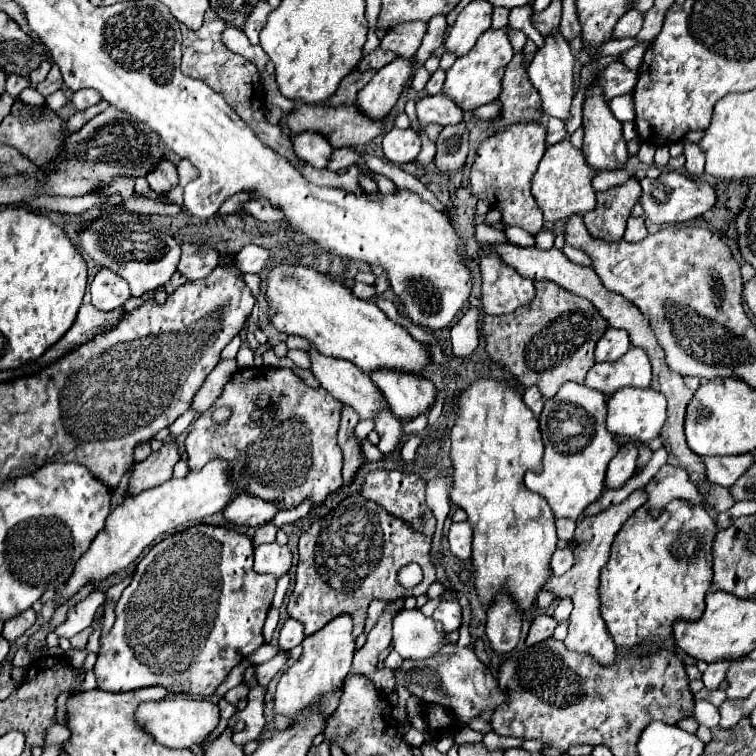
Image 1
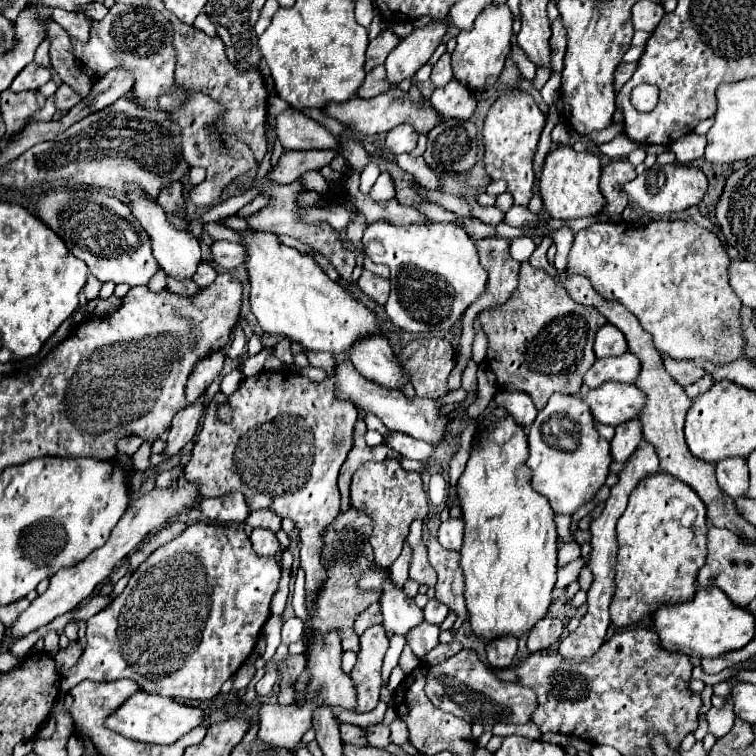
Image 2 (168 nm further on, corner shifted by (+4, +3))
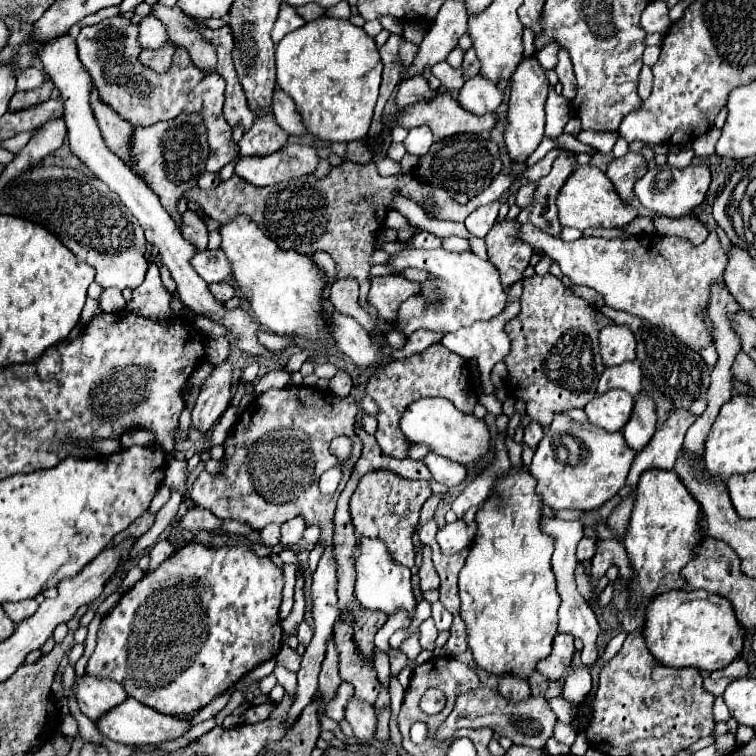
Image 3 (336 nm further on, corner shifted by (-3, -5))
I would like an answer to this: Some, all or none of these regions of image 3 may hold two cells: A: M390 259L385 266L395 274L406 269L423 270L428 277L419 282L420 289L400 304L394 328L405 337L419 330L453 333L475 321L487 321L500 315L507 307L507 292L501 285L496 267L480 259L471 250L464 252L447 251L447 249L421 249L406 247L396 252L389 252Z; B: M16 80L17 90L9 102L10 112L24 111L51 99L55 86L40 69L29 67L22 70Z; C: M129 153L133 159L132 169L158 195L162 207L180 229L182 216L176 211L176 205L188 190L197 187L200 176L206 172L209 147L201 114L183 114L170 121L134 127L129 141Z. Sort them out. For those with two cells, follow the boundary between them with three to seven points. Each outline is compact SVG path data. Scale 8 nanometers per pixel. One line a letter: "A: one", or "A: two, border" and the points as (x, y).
A: one
B: two, border (48, 80), (32, 90), (17, 90)
C: one

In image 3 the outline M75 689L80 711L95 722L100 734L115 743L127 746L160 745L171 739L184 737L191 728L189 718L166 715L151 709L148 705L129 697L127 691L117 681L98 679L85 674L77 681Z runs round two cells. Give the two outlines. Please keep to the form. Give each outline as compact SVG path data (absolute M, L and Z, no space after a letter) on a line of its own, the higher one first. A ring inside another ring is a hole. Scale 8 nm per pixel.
M88 674L77 681L75 689L80 711L93 722L129 699L127 691L117 681L98 679Z
M129 697L122 704L118 704L114 709L108 711L104 717L98 718L95 726L100 734L106 736L106 738L127 746L160 745L171 739L184 737L191 728L189 718L159 713L156 709L151 709L151 707L140 703L133 697Z

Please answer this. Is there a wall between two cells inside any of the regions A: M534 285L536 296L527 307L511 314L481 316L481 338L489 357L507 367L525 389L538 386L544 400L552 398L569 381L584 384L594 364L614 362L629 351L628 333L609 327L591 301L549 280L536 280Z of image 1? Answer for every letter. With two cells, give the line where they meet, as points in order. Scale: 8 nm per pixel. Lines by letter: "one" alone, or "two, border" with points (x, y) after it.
A: two, border (608, 326), (594, 345), (593, 359), (596, 362)

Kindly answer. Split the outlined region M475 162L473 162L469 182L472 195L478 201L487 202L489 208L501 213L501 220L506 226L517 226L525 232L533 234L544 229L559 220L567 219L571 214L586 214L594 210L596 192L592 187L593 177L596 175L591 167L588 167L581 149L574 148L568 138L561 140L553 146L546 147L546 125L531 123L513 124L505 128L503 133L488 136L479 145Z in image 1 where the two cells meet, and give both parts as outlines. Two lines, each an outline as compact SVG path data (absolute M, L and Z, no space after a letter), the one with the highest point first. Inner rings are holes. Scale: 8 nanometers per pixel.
M531 123L513 124L503 133L488 136L479 145L473 162L469 182L472 195L478 201L487 202L489 208L501 213L501 220L506 226L517 226L533 234L546 227L542 211L531 194L531 180L538 168L546 149L546 125Z
M568 138L546 147L531 180L531 194L542 211L545 224L551 225L567 219L571 214L583 215L594 210L597 201L592 180L595 175L591 167L588 167L582 150L574 148Z

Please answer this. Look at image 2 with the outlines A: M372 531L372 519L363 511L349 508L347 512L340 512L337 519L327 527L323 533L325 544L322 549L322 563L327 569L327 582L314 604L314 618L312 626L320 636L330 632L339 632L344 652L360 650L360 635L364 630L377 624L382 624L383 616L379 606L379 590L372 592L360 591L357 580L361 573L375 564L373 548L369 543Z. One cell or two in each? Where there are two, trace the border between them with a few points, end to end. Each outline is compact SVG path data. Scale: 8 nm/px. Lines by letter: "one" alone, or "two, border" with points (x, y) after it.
A: two, border (377, 602), (369, 604), (354, 619), (352, 628), (359, 636)

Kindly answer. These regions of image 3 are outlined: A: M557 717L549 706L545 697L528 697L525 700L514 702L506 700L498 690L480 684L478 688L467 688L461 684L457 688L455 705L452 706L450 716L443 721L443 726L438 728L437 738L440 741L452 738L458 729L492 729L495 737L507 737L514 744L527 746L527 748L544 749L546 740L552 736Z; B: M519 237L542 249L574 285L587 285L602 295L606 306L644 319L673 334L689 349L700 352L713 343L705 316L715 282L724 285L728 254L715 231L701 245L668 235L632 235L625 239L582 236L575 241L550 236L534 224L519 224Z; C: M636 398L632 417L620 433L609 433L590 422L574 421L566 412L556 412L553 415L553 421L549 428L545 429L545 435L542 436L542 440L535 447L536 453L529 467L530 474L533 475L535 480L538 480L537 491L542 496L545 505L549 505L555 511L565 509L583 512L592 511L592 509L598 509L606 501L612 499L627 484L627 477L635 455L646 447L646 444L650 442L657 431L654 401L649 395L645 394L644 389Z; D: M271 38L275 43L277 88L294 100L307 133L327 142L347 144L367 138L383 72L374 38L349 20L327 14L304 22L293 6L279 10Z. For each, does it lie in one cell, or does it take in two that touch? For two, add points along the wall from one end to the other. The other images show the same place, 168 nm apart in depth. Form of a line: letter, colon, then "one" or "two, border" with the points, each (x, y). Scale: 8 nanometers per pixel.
A: one
B: one
C: two, border (620, 432), (625, 442), (636, 454)
D: two, border (305, 22), (300, 27), (286, 33), (275, 44)

